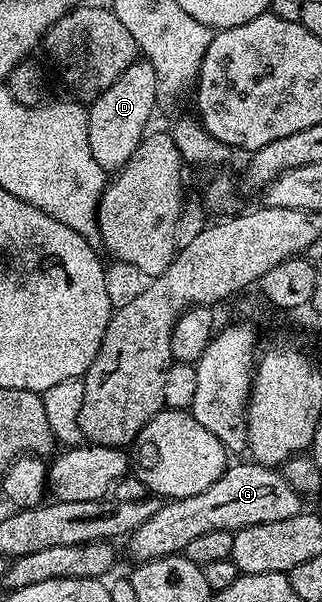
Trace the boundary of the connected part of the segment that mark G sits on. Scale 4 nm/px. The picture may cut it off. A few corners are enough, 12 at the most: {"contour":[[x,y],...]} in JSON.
{"contour":[[229,465],[206,492],[165,501],[127,539],[137,563],[205,532],[301,513],[279,469]]}

